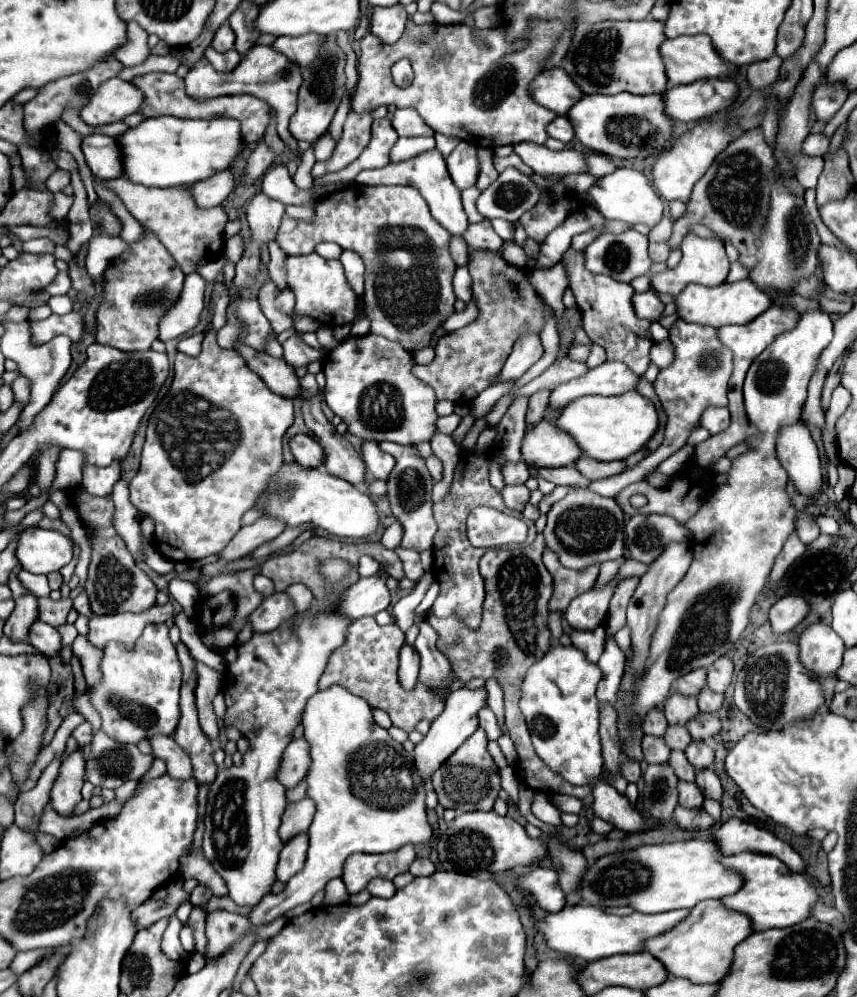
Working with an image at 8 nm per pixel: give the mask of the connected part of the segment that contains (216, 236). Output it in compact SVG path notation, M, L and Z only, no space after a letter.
M124 177L108 181L106 187L116 191L116 195L124 201L126 209L164 243L164 247L174 257L174 261L180 265L184 275L198 271L198 267L202 267L210 261L216 261L222 255L222 249L224 249L222 231L228 221L222 207L212 207L212 209L200 211L196 207L196 203L192 203L192 199L184 191L184 187L152 189L152 187L136 185Z

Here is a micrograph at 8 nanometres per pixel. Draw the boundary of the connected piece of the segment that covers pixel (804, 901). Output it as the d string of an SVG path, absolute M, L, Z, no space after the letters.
M744 853L744 855L722 857L722 863L744 875L744 887L734 895L724 897L722 903L728 909L746 913L752 919L754 931L764 931L764 929L772 929L772 927L786 929L796 923L802 923L810 917L810 911L820 901L820 895L816 891L816 883L810 881L810 877L804 873L790 871L776 857L758 855L758 853Z

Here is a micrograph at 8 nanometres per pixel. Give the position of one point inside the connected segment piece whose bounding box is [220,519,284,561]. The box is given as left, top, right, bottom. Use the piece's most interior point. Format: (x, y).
(248, 538)

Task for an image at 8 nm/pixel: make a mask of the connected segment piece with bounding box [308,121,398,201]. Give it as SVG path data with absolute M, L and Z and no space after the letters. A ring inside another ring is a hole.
M376 121L372 125L372 139L368 143L368 147L362 151L362 155L352 161L348 167L344 167L342 171L338 173L328 173L320 179L314 179L312 187L308 189L314 197L314 201L318 201L318 187L322 189L324 185L336 185L336 183L348 183L348 181L354 181L356 175L364 169L380 169L380 167L386 167L390 163L390 149L394 147L394 143L398 141L398 133L394 131L394 127L390 123L382 123L382 121Z

